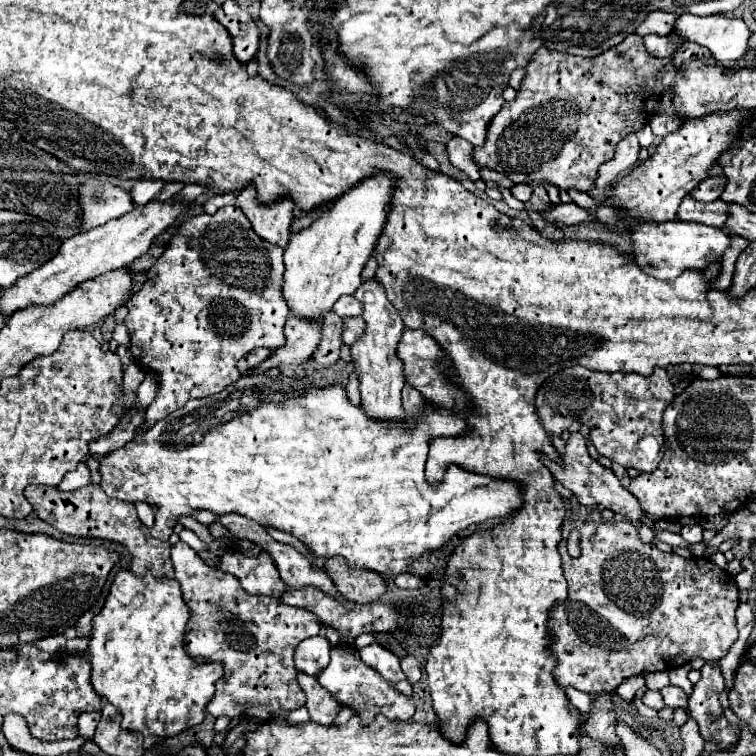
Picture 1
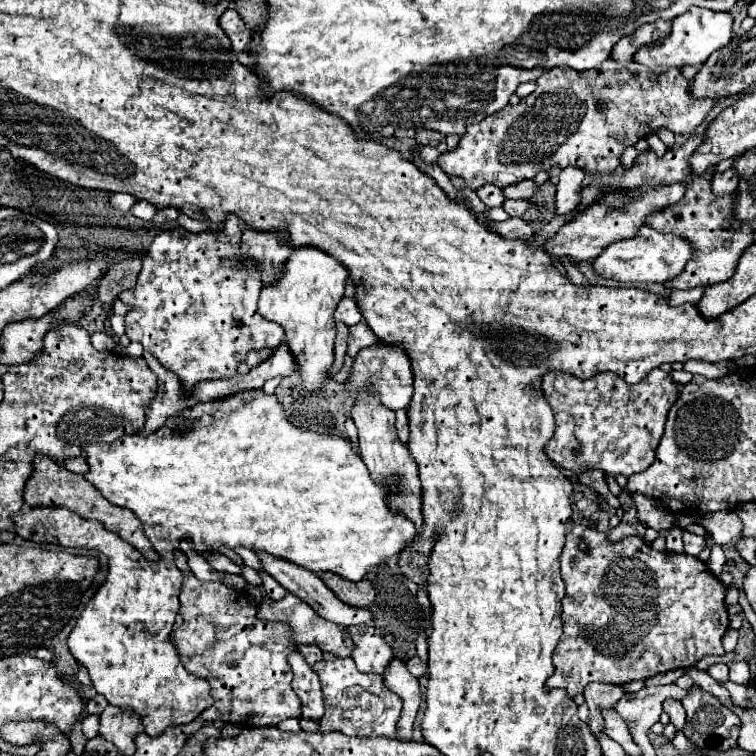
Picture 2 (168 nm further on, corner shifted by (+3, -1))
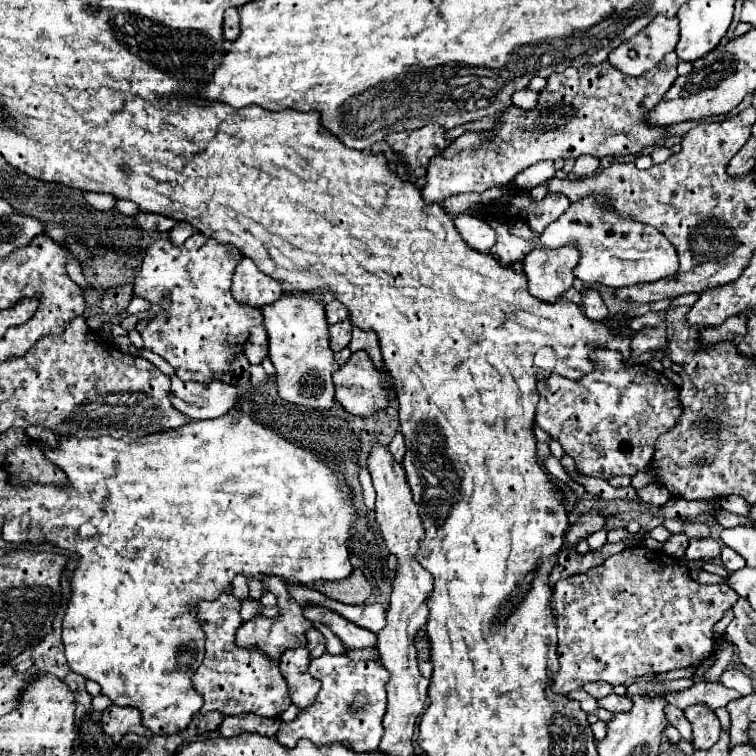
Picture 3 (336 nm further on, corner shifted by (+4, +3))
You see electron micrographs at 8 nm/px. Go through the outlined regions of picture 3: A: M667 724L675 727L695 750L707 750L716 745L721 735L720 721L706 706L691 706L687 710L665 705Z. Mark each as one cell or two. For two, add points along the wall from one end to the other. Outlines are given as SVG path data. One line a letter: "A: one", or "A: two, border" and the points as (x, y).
A: two, border (684, 710), (684, 716), (690, 723), (691, 741)

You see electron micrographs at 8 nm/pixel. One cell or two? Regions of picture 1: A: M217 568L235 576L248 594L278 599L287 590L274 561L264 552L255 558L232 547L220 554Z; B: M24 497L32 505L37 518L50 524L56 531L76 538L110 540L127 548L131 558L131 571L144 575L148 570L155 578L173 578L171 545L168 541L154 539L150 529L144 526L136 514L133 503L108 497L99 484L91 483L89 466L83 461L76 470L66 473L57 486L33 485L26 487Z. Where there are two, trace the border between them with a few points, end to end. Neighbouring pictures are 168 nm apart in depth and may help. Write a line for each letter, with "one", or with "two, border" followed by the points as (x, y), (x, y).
A: one
B: two, border (90, 483), (71, 490), (63, 490), (56, 487)

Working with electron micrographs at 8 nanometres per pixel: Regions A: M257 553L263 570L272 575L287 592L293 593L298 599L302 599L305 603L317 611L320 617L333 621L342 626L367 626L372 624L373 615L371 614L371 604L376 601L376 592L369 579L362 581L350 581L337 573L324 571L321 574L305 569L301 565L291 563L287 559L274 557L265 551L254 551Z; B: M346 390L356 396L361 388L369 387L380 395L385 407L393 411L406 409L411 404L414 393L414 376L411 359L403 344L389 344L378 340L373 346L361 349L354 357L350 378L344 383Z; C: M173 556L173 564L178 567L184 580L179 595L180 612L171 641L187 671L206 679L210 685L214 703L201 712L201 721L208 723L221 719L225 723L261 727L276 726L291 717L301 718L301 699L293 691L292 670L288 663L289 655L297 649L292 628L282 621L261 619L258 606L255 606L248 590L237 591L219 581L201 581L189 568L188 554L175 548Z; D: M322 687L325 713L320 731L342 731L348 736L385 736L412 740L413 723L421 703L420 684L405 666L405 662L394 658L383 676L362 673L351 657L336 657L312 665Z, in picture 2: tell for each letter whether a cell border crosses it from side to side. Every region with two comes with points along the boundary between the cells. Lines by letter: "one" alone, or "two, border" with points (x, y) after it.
A: two, border (320, 574), (319, 576), (322, 581), (344, 602), (369, 609)
B: one
C: one
D: two, border (382, 676), (384, 684), (402, 702), (402, 710), (396, 725), (396, 736)

